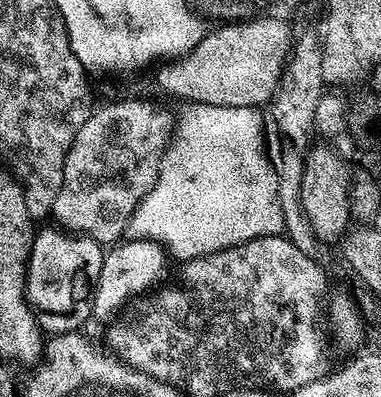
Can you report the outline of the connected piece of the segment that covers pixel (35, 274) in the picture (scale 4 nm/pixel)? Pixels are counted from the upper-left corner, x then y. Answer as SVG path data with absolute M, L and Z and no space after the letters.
M41 227L34 238L28 263L28 303L36 314L41 329L48 334L74 332L83 329L84 323L92 320L92 303L96 293L96 283L102 274L105 249L88 236L67 234L59 227Z

